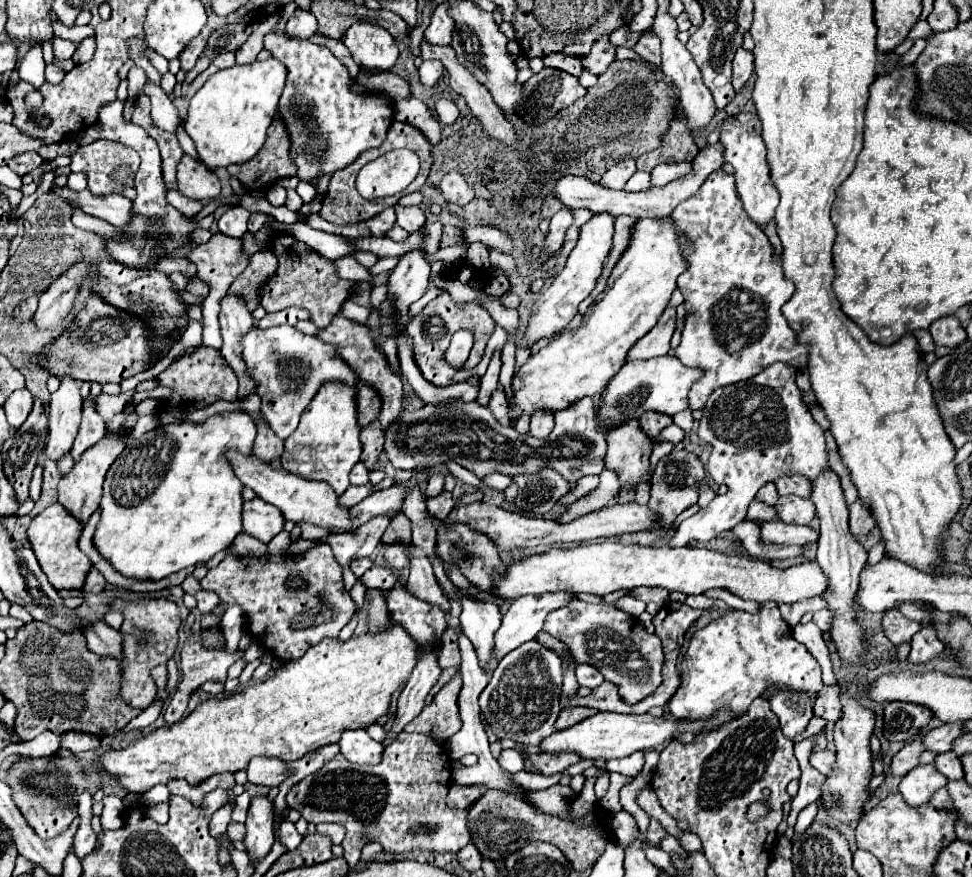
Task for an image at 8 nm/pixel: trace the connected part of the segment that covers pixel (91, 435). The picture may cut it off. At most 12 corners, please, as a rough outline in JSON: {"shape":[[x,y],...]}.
{"shape":[[92,399],[84,401],[80,431],[70,451],[74,461],[106,433]]}

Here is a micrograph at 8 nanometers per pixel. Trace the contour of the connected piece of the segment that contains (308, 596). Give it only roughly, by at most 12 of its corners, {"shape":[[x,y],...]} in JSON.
{"shape":[[332,547],[226,557],[200,585],[284,663],[356,609]]}

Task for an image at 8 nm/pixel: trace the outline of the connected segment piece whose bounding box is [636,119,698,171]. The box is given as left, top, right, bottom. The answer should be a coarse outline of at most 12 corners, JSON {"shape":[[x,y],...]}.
{"shape":[[680,119],[662,147],[642,155],[638,171],[660,163],[694,159],[698,147]]}

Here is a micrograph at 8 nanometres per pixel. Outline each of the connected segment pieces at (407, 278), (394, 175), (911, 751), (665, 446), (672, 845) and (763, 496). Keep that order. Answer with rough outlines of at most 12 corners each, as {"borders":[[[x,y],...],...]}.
{"borders":[[[422,247],[404,253],[390,275],[402,321],[430,283]],[[394,149],[360,169],[366,199],[396,195],[412,183],[420,159]],[[916,741],[900,749],[888,775],[904,777],[918,765],[922,745]],[[660,441],[653,445],[650,475],[658,461],[671,453],[674,443]],[[662,837],[660,847],[666,853],[686,855],[678,845],[676,837]],[[766,483],[756,499],[776,505],[778,493],[774,483]]]}

